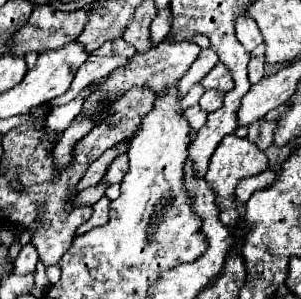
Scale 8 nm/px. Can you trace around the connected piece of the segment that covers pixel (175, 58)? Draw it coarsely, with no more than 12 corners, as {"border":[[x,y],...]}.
{"border":[[191,41],[167,43],[133,55],[85,101],[117,101],[127,89],[159,95],[179,83],[199,57]]}

